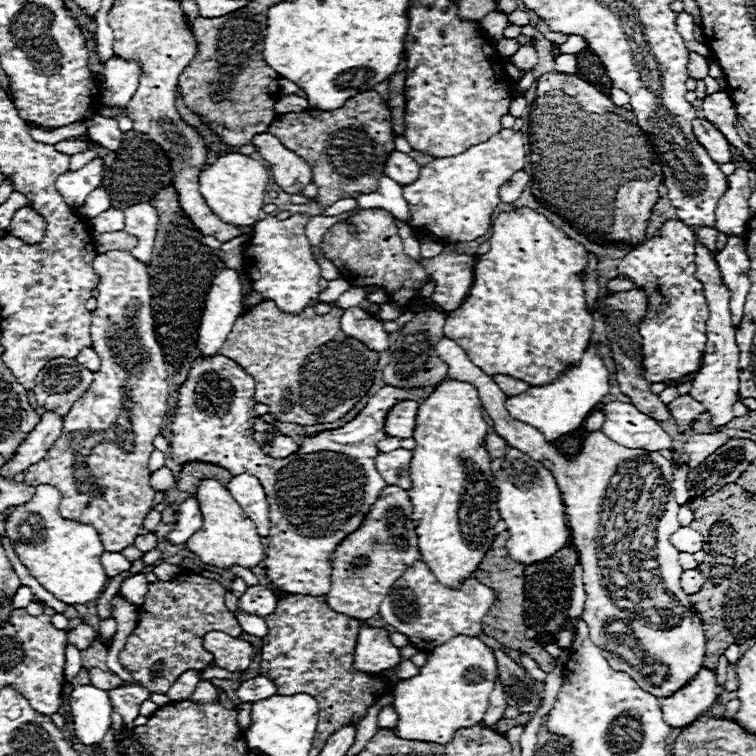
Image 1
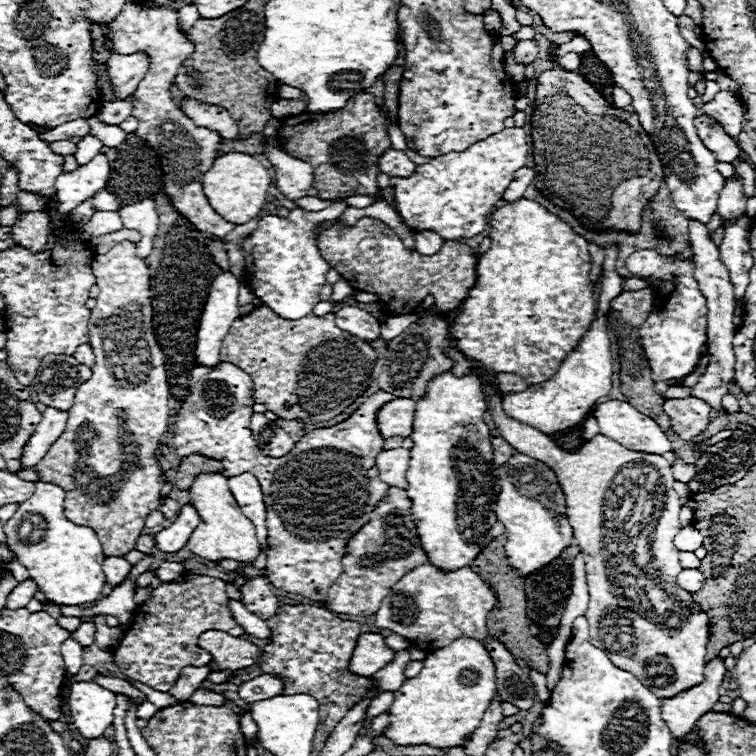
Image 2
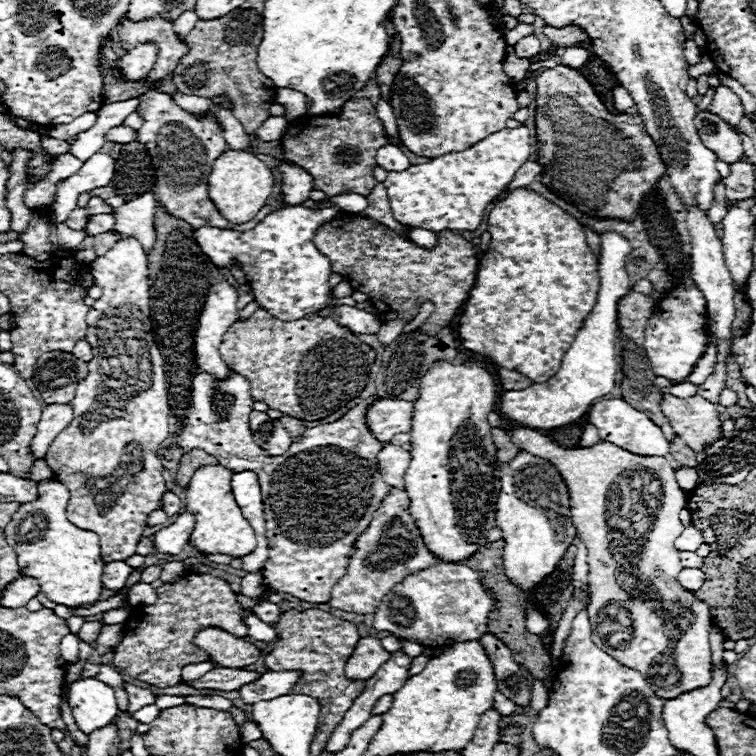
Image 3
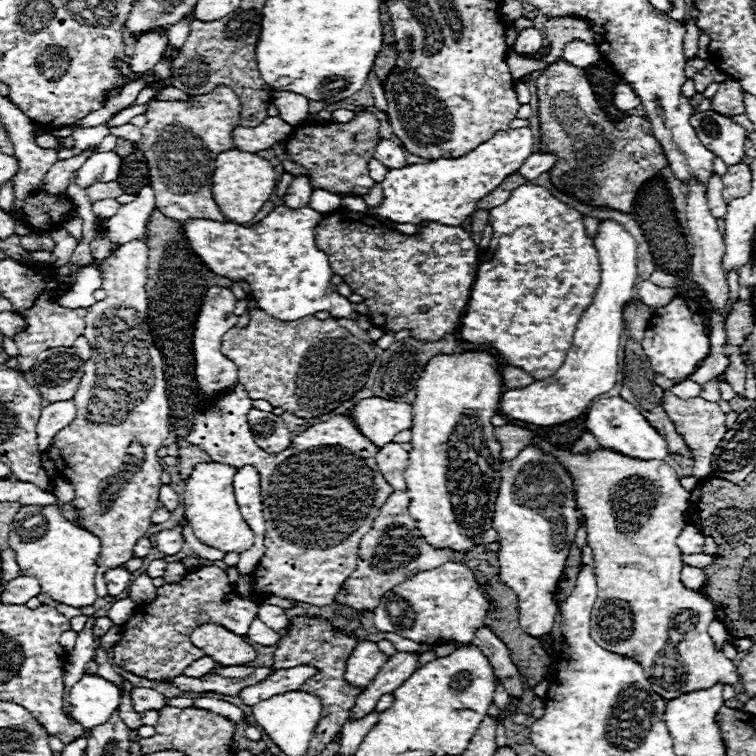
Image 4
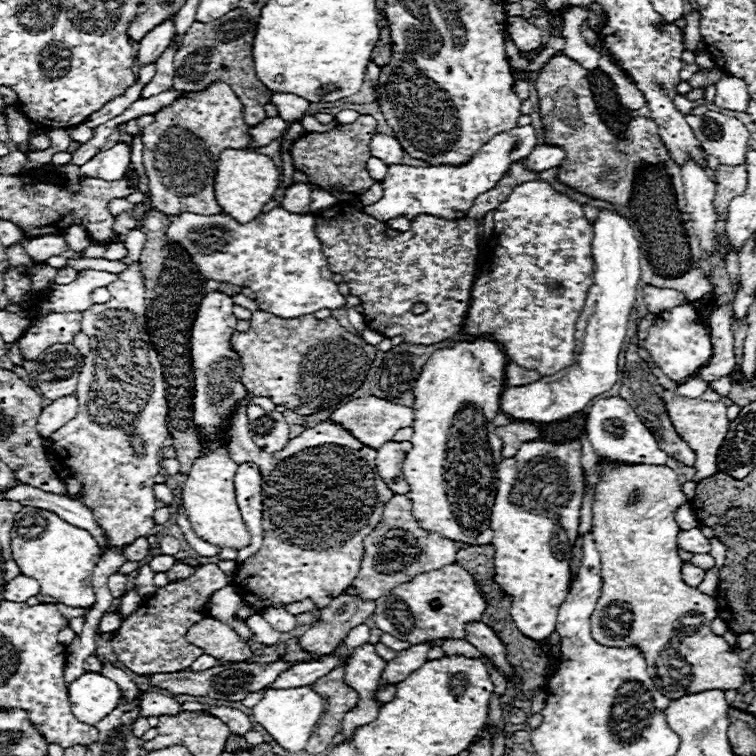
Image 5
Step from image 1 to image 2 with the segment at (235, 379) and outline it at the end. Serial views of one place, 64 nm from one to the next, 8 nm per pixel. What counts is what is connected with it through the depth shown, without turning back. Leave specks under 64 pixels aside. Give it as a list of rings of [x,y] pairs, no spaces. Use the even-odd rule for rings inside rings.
[[[220,362],[214,368],[196,366],[190,372],[190,384],[188,384],[188,394],[184,396],[184,404],[180,406],[178,416],[174,418],[172,440],[174,440],[176,456],[180,458],[186,458],[190,454],[202,454],[206,458],[222,462],[228,476],[236,476],[240,472],[252,472],[258,478],[264,492],[266,506],[268,506],[266,508],[268,512],[266,576],[270,584],[274,584],[284,592],[298,594],[314,602],[324,602],[328,588],[334,584],[334,580],[342,572],[340,562],[344,556],[346,542],[370,520],[370,512],[376,508],[376,502],[390,488],[380,480],[374,458],[382,452],[382,444],[384,444],[384,438],[380,436],[380,430],[378,430],[376,416],[378,416],[378,410],[394,398],[396,398],[394,394],[378,390],[376,394],[368,396],[366,402],[348,420],[332,428],[318,428],[304,434],[302,440],[296,442],[294,456],[270,458],[258,448],[250,432],[250,416],[254,414],[250,376],[230,362]]]

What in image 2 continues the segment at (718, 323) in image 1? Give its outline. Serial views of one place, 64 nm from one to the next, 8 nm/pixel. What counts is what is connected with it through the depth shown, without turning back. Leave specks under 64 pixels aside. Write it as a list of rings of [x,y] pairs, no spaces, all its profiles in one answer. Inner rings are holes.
[[[690,222],[688,224],[688,234],[694,250],[694,276],[700,284],[700,292],[706,298],[707,314],[707,343],[710,362],[700,376],[700,380],[692,386],[692,396],[704,400],[710,404],[710,408],[718,412],[728,412],[722,406],[724,394],[730,394],[730,384],[734,384],[734,364],[736,364],[736,354],[734,354],[734,344],[732,338],[736,336],[736,326],[734,326],[734,288],[728,280],[728,270],[724,270],[724,264],[720,262],[718,246],[708,238],[708,230],[700,222]]]

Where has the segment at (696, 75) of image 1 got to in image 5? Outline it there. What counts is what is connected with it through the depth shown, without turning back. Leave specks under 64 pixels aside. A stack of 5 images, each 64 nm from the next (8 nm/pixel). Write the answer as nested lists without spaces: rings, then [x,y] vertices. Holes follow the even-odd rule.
[[[692,10],[690,14],[686,14],[686,30],[684,30],[684,50],[694,52],[698,42],[700,42],[700,14],[696,10]]]

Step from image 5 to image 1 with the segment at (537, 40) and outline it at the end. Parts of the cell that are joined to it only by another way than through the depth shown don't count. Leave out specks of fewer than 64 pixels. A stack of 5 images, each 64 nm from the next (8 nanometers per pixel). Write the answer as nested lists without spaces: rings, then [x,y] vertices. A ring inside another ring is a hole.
[[[518,48],[510,60],[518,70],[522,70],[526,74],[528,70],[534,70],[534,66],[538,62],[538,54],[536,54],[536,48]]]

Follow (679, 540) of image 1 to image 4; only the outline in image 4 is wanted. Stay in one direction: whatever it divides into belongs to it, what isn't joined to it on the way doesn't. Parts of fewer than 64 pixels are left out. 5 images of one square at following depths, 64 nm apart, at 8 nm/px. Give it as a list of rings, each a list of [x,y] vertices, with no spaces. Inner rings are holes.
[[[686,526],[684,532],[676,538],[676,546],[682,550],[682,554],[698,554],[704,546],[704,534],[696,526]]]

